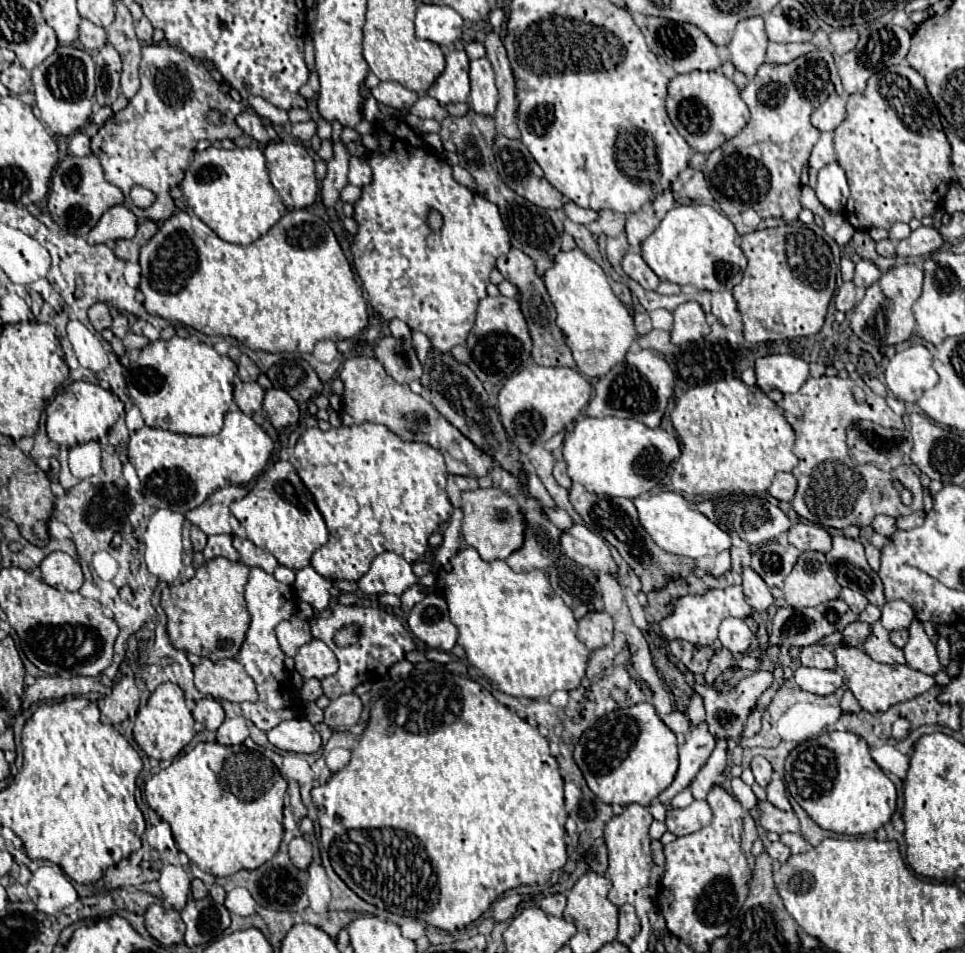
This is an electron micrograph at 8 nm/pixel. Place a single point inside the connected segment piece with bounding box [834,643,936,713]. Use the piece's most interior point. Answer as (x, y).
(877, 687)

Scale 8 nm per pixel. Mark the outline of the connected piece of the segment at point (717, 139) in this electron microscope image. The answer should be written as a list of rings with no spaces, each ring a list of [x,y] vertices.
[[[692,71],[686,75],[676,75],[668,85],[666,111],[686,143],[704,155],[712,153],[724,141],[738,135],[750,117],[746,103],[740,99],[740,89],[728,77],[716,71]]]

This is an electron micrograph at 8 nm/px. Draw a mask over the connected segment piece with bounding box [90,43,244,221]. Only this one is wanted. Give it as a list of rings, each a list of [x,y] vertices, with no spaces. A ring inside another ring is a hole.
[[[164,43],[142,47],[140,79],[140,91],[122,111],[112,113],[112,117],[98,127],[90,149],[92,155],[100,159],[104,179],[122,189],[124,207],[128,207],[136,217],[164,221],[176,209],[168,191],[184,179],[194,145],[200,139],[222,141],[244,135],[234,121],[234,117],[244,111],[244,105],[236,103],[230,95],[224,95],[210,73],[198,69],[190,55]],[[134,185],[142,185],[156,193],[152,207],[140,209],[132,203],[130,189]]]

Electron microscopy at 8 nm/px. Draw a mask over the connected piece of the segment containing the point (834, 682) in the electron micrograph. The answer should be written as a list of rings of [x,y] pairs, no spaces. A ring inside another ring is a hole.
[[[798,667],[794,671],[794,681],[802,691],[814,695],[832,695],[838,687],[842,687],[844,677],[838,671],[822,671],[810,667]]]

